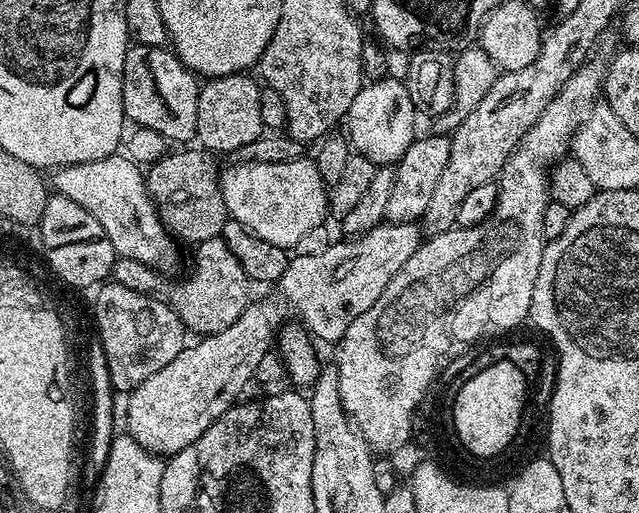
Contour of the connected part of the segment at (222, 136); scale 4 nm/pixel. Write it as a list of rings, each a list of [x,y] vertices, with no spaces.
[[[247,72],[231,73],[205,80],[198,95],[198,127],[196,141],[213,154],[239,154],[246,143],[254,143],[264,132],[264,101],[260,98],[262,85]]]

